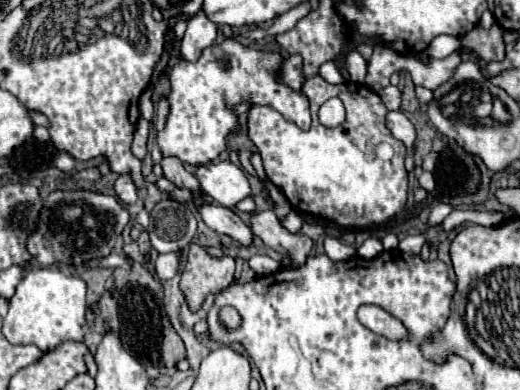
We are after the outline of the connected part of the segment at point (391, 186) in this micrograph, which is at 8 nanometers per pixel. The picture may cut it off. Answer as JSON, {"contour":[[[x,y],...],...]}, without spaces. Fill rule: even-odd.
{"contour":[[[320,74],[306,78],[298,92],[302,92],[310,100],[310,112],[312,112],[310,130],[298,128],[296,124],[288,122],[280,112],[264,104],[262,106],[256,104],[248,112],[248,138],[254,142],[254,146],[262,156],[266,178],[284,192],[288,202],[294,206],[292,210],[296,210],[302,216],[316,216],[336,222],[340,226],[358,226],[358,228],[380,224],[392,218],[406,204],[408,196],[408,176],[404,170],[406,146],[400,140],[396,140],[392,132],[386,128],[388,108],[384,106],[382,98],[376,92],[362,90],[360,84],[352,82],[330,84]],[[332,96],[338,96],[344,102],[346,120],[336,128],[326,128],[318,122],[316,112],[320,104],[324,104]]]}

